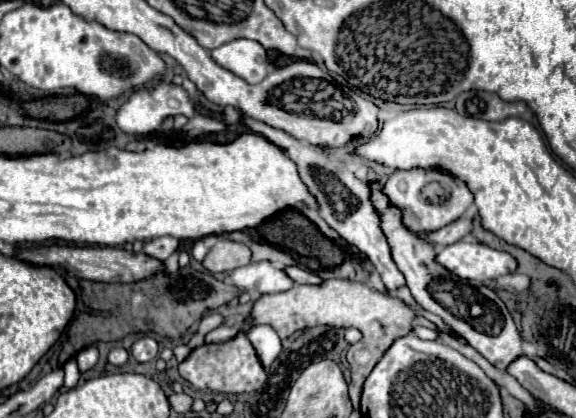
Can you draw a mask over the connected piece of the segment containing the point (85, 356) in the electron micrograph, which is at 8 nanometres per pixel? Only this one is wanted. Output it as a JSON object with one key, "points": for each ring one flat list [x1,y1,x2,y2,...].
{"points":[[86,347,84,351,78,353,78,367,82,373,92,369,96,365,96,361,98,361,98,349,96,347]]}

